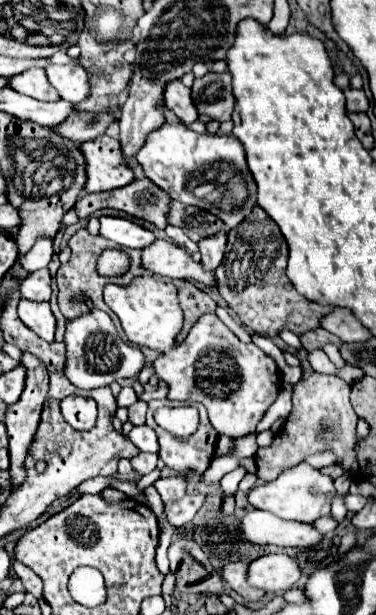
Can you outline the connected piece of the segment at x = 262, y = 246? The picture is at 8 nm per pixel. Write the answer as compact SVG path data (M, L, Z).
M258 204L254 206L254 212L228 234L226 254L216 270L218 290L240 322L254 334L272 338L278 336L280 328L288 328L300 336L318 328L318 320L332 310L332 306L320 306L302 298L292 288L286 278L286 260L288 244L276 222Z

